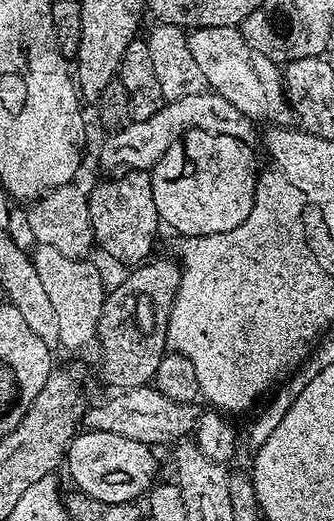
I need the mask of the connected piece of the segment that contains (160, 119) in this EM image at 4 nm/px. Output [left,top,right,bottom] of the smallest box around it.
[99,89,256,171]

